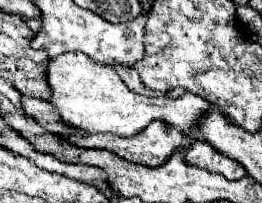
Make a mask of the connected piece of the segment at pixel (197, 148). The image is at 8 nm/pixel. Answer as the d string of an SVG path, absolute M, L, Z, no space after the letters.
M192 141L184 159L190 165L198 165L202 169L222 173L226 179L242 179L246 175L246 169L240 163L224 157L212 145L208 145L206 141Z

